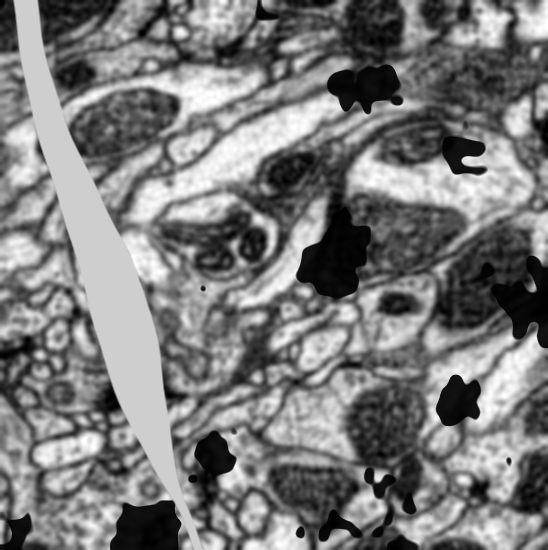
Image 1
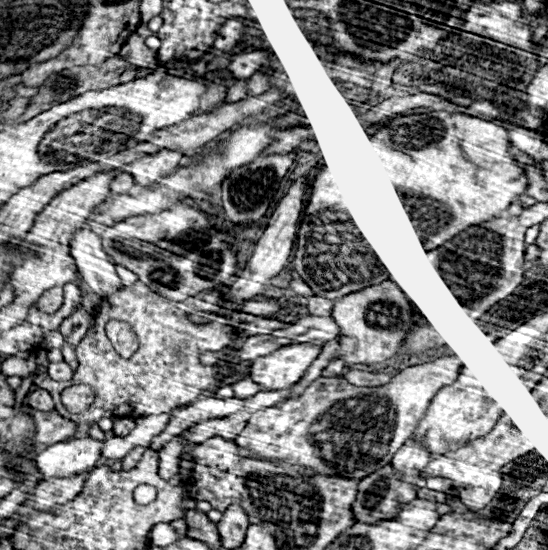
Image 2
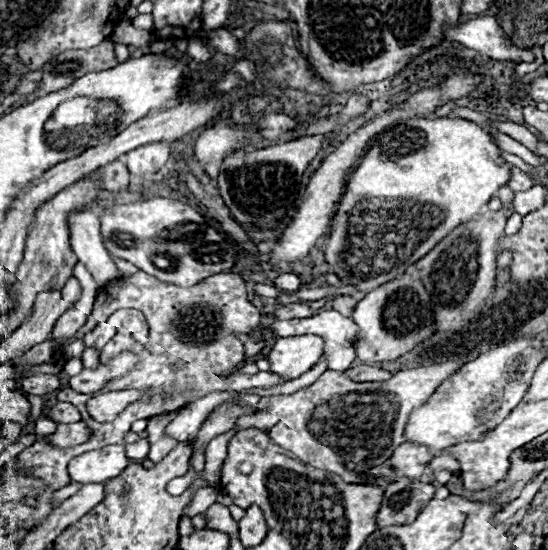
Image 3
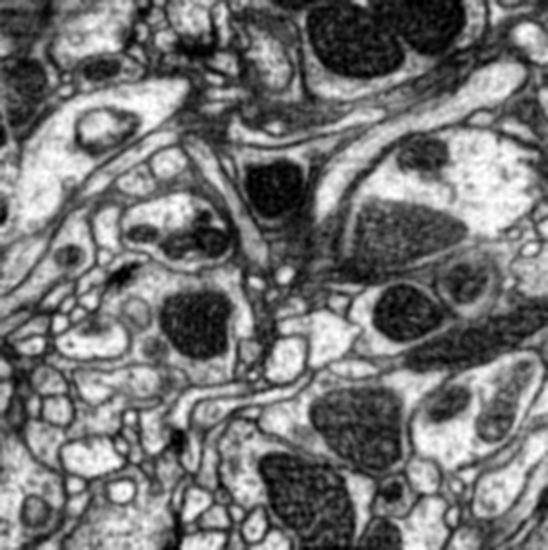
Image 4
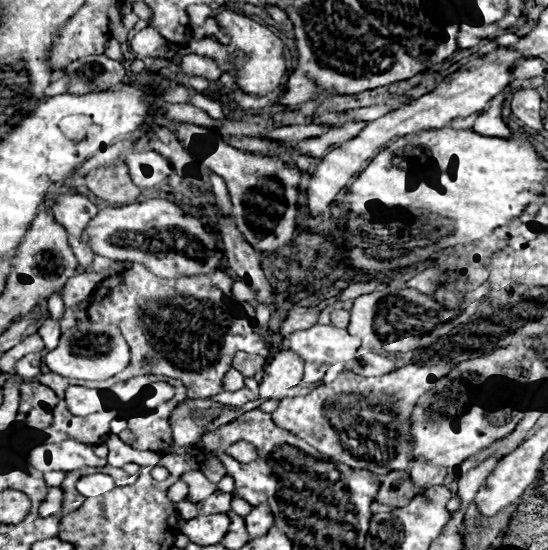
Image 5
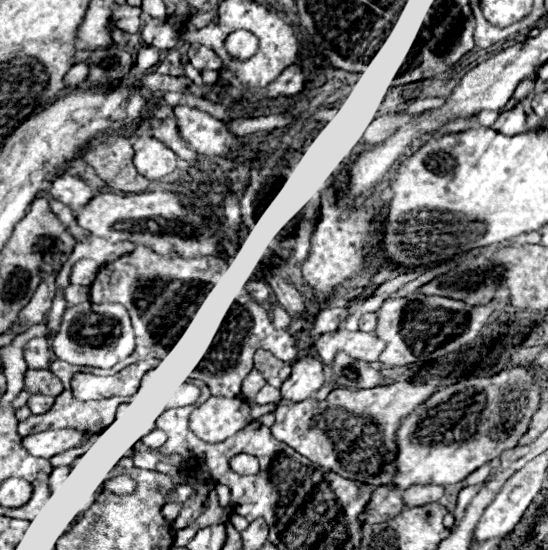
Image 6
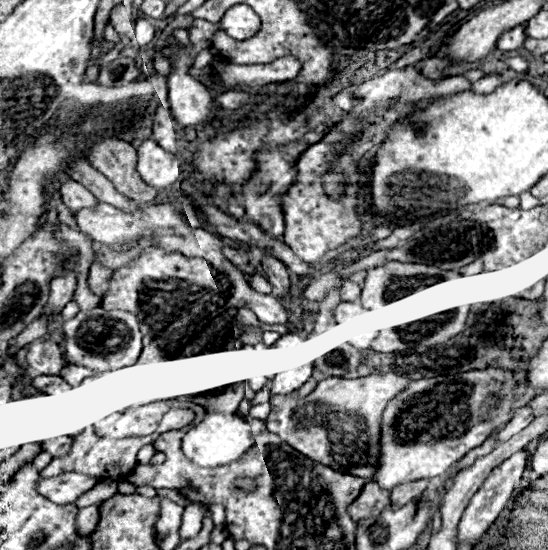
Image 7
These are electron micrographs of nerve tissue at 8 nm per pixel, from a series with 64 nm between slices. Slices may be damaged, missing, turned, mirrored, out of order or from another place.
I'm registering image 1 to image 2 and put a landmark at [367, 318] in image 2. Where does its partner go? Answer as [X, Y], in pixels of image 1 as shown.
[395, 309]

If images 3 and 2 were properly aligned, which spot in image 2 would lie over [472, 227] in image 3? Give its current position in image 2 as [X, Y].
[490, 231]

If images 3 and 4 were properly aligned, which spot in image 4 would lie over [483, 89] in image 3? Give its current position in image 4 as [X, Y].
[512, 95]

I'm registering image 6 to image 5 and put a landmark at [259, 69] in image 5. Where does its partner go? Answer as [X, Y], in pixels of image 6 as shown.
[261, 55]

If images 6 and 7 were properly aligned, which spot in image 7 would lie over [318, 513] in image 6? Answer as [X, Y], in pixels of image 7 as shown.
[313, 507]

